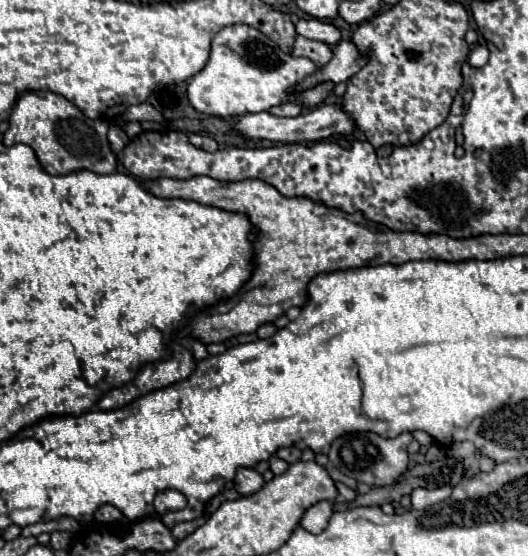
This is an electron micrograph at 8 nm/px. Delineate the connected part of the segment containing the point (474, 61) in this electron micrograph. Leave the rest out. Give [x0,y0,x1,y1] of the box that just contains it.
[468,46,488,68]

